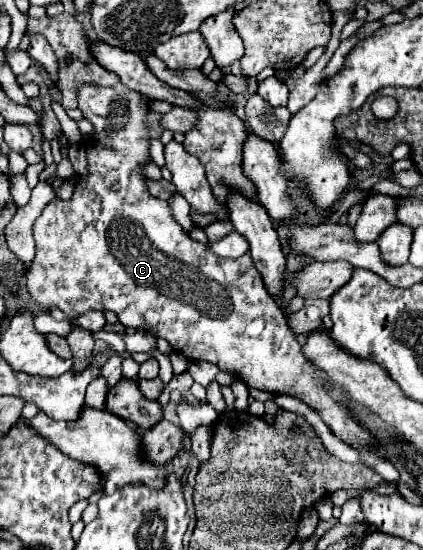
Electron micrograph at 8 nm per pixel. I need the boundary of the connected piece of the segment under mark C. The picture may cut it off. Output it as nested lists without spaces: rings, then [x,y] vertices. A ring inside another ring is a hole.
[[[118,82],[116,86],[110,86],[110,88],[100,88],[100,86],[92,86],[92,84],[84,84],[84,88],[78,88],[78,108],[80,112],[84,114],[84,118],[94,126],[94,138],[92,138],[92,144],[90,148],[86,148],[86,158],[88,158],[88,174],[86,176],[80,176],[82,180],[76,182],[76,188],[74,188],[74,196],[70,200],[60,200],[60,198],[54,198],[46,208],[44,212],[40,214],[40,218],[34,222],[34,240],[36,240],[36,256],[34,256],[34,262],[30,266],[30,270],[26,272],[26,284],[28,284],[28,292],[32,294],[32,298],[42,304],[46,310],[56,306],[60,308],[66,316],[70,318],[76,318],[76,316],[82,316],[84,312],[90,312],[90,310],[112,310],[118,314],[120,322],[126,326],[126,328],[134,328],[134,330],[144,330],[144,332],[150,332],[158,338],[164,338],[170,342],[170,346],[184,354],[188,360],[202,360],[202,362],[210,362],[210,364],[216,364],[220,370],[226,370],[226,372],[232,372],[236,374],[242,382],[246,382],[248,388],[256,388],[256,390],[264,390],[264,392],[272,392],[272,394],[288,394],[288,396],[294,396],[298,400],[302,400],[304,404],[308,404],[312,410],[316,410],[320,414],[320,418],[324,420],[324,424],[346,444],[350,444],[354,450],[372,450],[376,452],[378,456],[382,458],[388,458],[386,450],[380,446],[380,442],[376,440],[376,436],[372,436],[372,432],[368,428],[364,428],[360,424],[360,420],[348,410],[348,404],[350,404],[350,398],[342,398],[342,400],[334,400],[326,390],[324,390],[324,382],[328,380],[328,376],[316,368],[302,352],[302,346],[300,342],[296,340],[292,328],[288,326],[288,318],[284,318],[284,310],[280,310],[278,302],[274,302],[274,298],[268,294],[264,282],[262,282],[262,276],[260,272],[252,266],[252,256],[246,254],[246,256],[240,256],[236,260],[220,260],[214,252],[208,252],[208,246],[192,240],[184,230],[182,226],[172,218],[172,210],[166,202],[162,200],[156,200],[150,196],[144,180],[146,180],[146,174],[144,174],[144,166],[148,162],[152,162],[150,158],[150,134],[148,134],[148,124],[146,124],[146,114],[148,114],[148,108],[144,108],[144,104],[148,104],[148,98],[142,96],[140,92],[136,94],[134,90],[130,90],[128,86],[124,86],[122,82]]]

